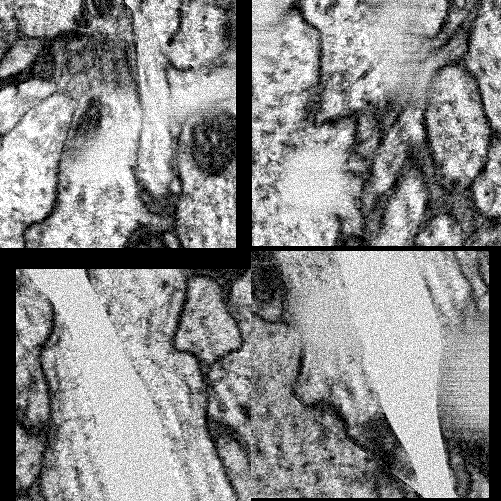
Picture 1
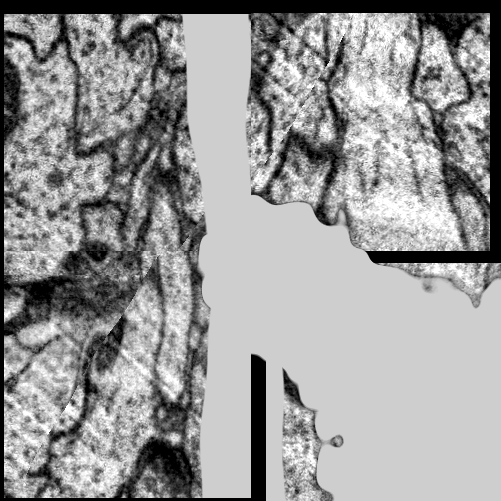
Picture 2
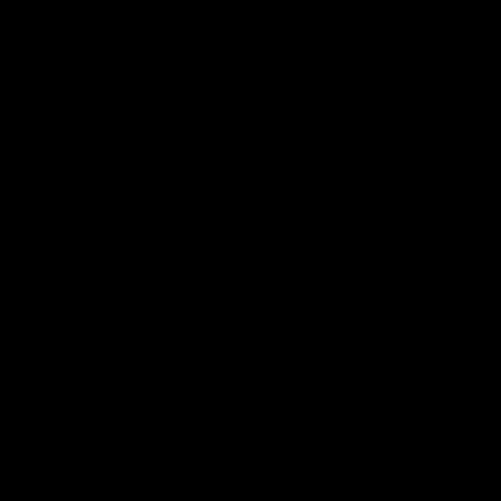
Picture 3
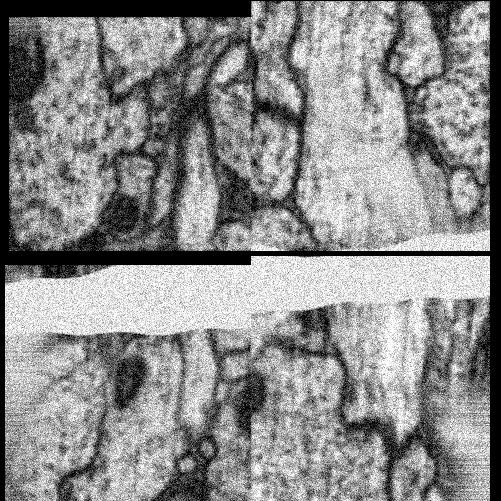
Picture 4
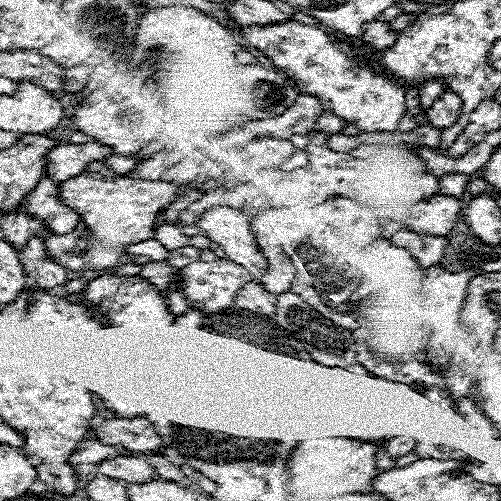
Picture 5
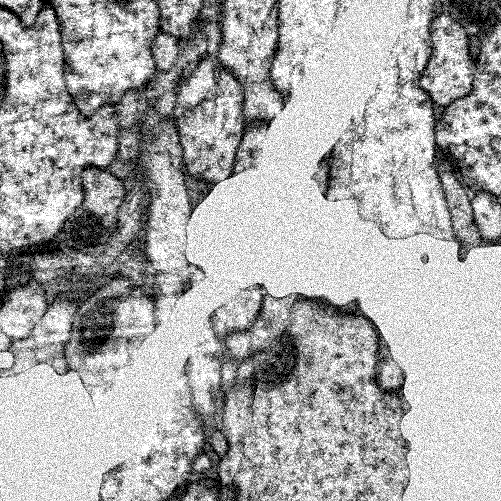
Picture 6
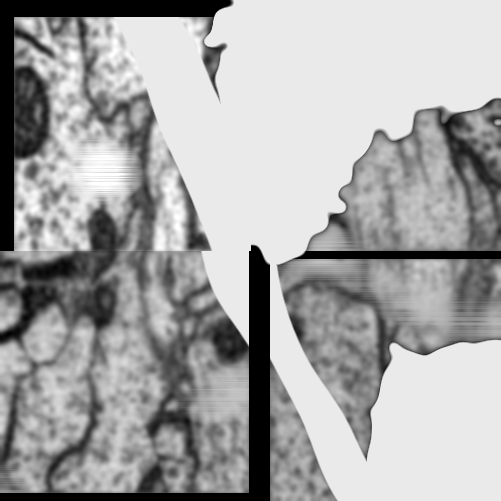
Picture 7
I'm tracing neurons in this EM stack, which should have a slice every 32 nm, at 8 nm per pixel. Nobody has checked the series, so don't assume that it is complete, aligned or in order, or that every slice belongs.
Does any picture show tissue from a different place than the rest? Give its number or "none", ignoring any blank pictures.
5

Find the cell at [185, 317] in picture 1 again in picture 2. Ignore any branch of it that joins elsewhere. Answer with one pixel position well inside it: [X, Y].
[439, 81]

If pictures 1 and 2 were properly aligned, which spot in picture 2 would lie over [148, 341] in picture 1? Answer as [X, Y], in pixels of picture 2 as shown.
[389, 90]

